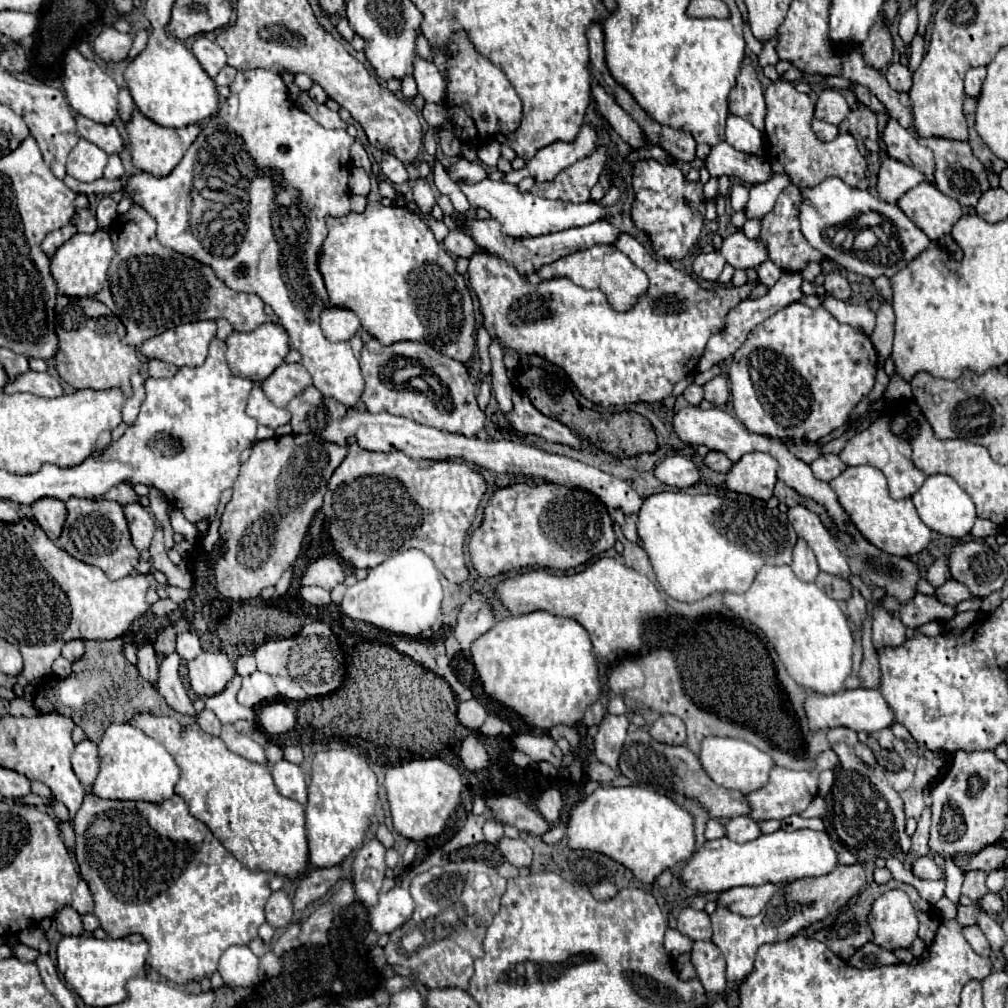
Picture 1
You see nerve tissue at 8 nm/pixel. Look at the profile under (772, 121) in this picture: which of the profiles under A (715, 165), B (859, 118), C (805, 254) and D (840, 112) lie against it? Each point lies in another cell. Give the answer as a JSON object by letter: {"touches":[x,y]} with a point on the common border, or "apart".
{"A":{"touches":[768,165]},"B":{"touches":[856,141]},"C":{"touches":[796,186]},"D":{"touches":[814,106]}}

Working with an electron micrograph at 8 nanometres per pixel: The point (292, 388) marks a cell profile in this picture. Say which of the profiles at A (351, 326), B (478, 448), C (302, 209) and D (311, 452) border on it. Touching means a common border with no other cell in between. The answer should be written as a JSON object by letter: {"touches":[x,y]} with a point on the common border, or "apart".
{"A":"apart","B":{"touches":[298,394]},"C":{"touches":[307,371]},"D":"apart"}

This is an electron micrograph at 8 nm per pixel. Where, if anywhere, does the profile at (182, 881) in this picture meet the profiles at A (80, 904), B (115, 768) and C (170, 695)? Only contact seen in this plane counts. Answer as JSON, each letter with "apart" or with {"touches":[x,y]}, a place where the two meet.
{"A":{"touches":[90,893]},"B":{"touches":[129,799]},"C":"apart"}

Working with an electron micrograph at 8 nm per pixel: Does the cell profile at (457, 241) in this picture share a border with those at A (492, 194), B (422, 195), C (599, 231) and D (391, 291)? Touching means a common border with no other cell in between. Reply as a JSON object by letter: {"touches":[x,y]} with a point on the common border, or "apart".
{"A":"apart","B":"apart","C":{"touches":[467,234]},"D":{"touches":[448,250]}}

